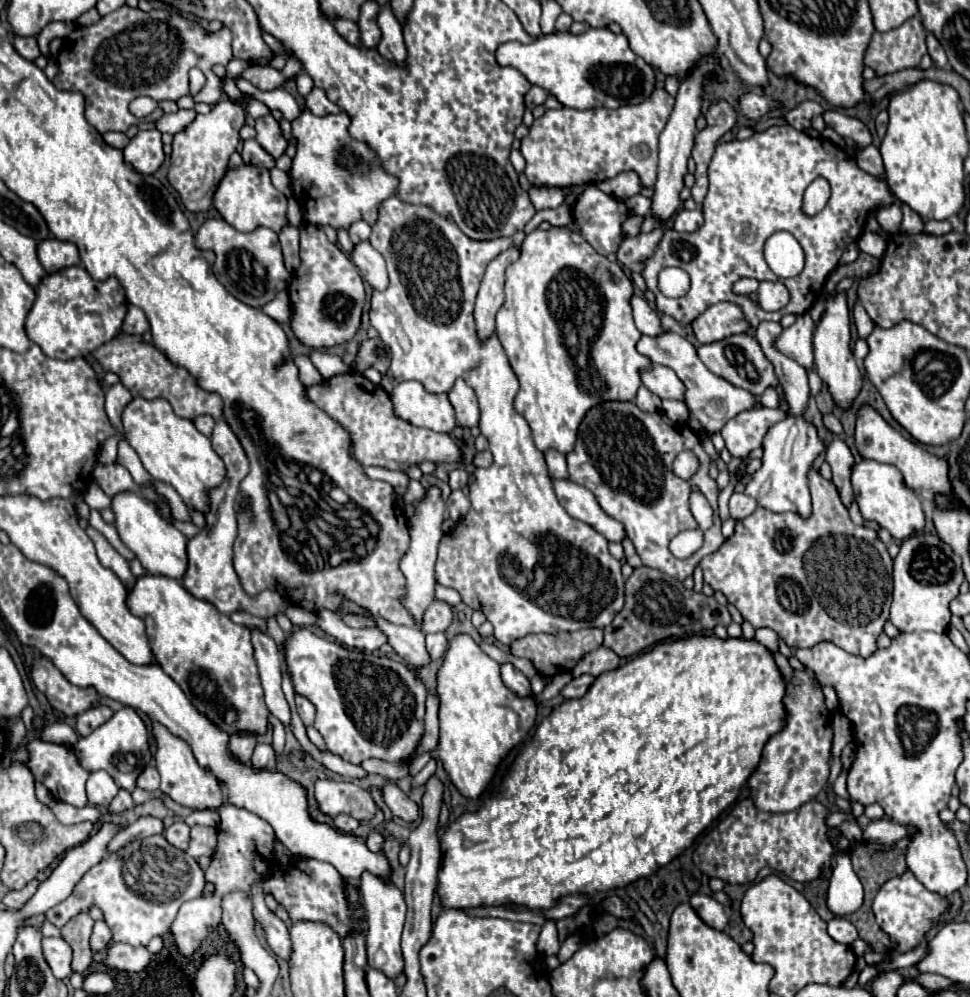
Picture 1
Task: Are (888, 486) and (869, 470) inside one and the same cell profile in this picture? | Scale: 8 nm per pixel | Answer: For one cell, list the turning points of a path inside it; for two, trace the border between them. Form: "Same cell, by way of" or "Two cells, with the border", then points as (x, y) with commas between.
Same cell, by way of (877, 474)

